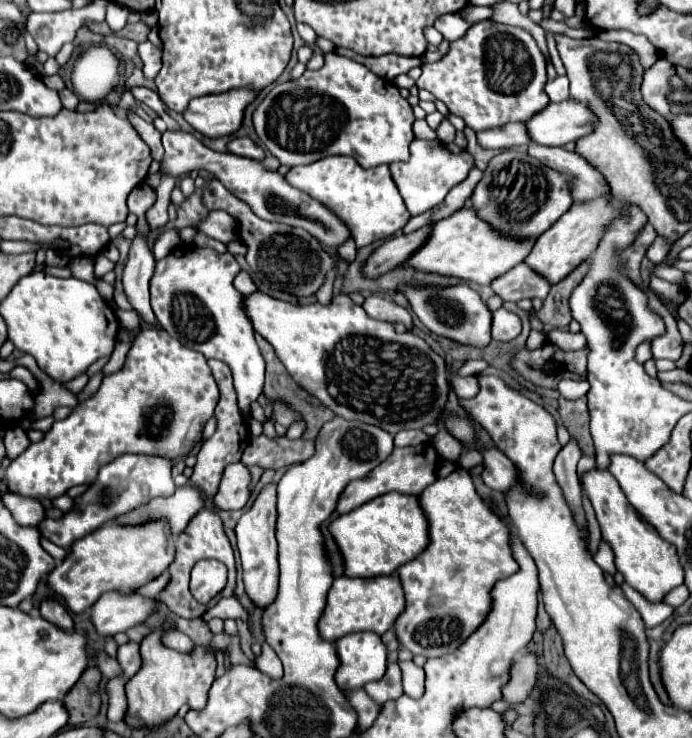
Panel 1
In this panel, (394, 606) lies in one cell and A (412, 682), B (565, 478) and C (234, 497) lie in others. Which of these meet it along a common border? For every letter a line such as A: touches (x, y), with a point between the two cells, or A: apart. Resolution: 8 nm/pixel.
A: apart
B: apart
C: apart

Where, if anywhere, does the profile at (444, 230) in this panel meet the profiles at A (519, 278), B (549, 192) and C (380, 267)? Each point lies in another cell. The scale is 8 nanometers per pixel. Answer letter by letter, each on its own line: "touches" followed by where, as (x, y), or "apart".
A: touches (506, 271)
B: touches (495, 227)
C: touches (420, 247)

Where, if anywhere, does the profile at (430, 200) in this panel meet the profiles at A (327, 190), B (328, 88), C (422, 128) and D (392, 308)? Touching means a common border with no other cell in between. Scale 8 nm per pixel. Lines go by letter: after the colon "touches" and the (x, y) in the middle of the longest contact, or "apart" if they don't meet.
A: touches (398, 191)
B: touches (407, 158)
C: touches (426, 139)
D: apart

